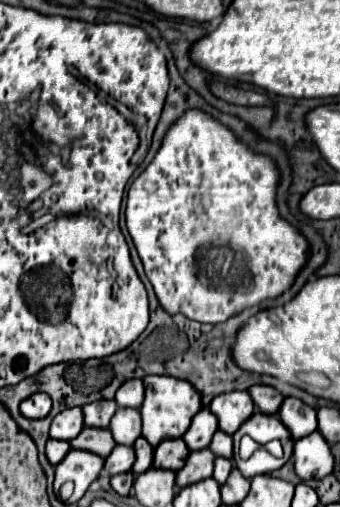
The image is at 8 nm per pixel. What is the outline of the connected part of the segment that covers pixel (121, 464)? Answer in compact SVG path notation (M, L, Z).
M116 446L112 450L112 454L106 458L104 470L110 476L116 476L122 472L130 472L132 464L134 464L134 448L132 446Z

